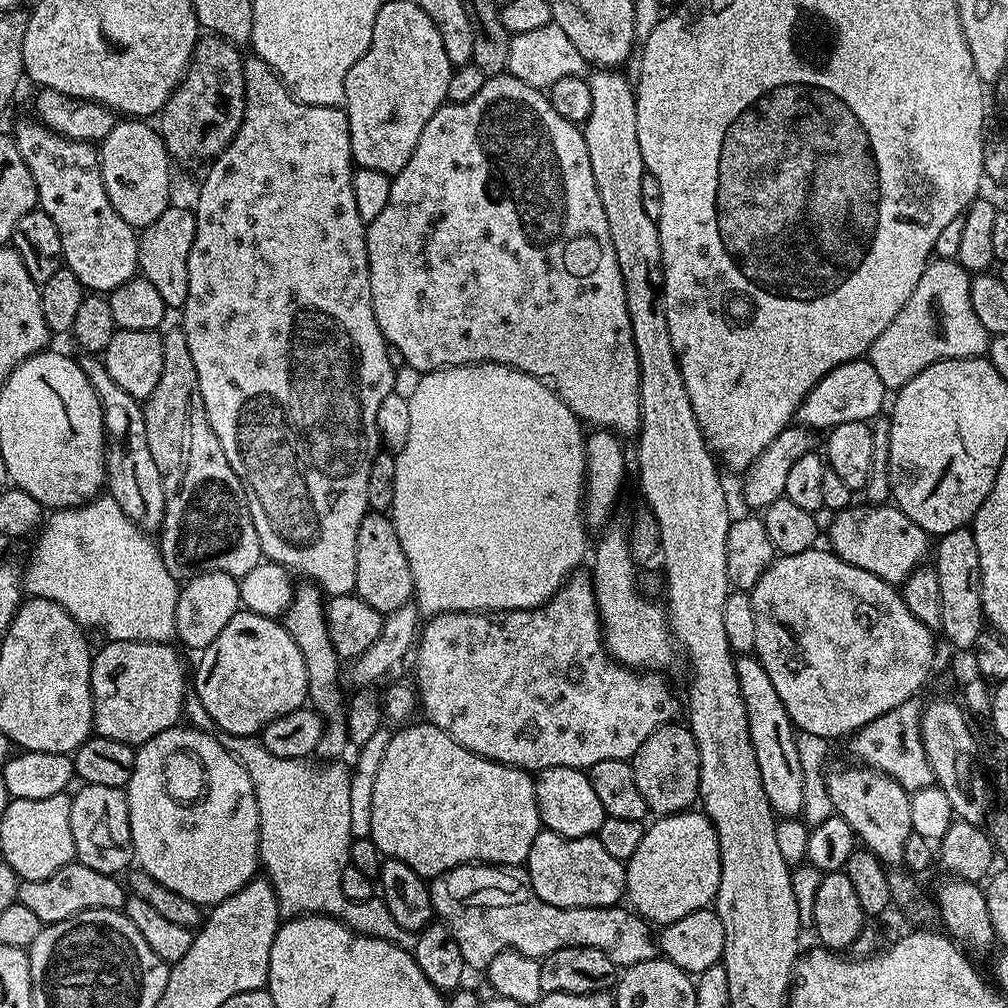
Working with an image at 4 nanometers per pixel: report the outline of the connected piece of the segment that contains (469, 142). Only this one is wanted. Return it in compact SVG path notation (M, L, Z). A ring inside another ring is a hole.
M501 74L487 77L482 90L478 90L478 94L474 94L474 98L470 98L470 102L462 102L461 104L446 102L442 105L434 114L434 118L430 118L430 122L426 122L426 130L422 130L422 138L418 138L418 146L414 150L410 162L406 162L406 166L402 166L402 170L395 173L390 184L390 194L386 206L383 207L382 214L379 214L378 218L374 218L372 223L367 225L366 231L368 234L368 277L370 278L370 298L374 306L374 318L382 330L385 340L389 344L398 346L398 350L402 350L402 358L411 368L423 374L435 372L436 369L445 366L453 368L459 364L505 364L531 376L537 376L539 380L545 381L555 388L556 393L562 398L562 402L566 402L566 406L570 406L570 410L585 425L596 424L592 426L600 430L611 430L621 437L635 437L639 433L640 371L638 370L638 354L634 346L634 334L630 330L630 314L626 310L626 290L622 282L622 270L618 270L618 258L614 254L614 242L610 242L610 226L606 222L606 210L602 210L602 198L598 198L598 186L594 186L594 170L590 170L590 150L586 150L583 131L566 118L562 118L562 114L558 114L558 110L554 110L554 106L548 101L547 95L541 89L532 88L526 82L516 80L510 75Z

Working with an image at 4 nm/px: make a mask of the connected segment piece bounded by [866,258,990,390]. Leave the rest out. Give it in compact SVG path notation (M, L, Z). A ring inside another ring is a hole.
M933 259L928 269L918 278L918 286L914 286L914 294L906 298L906 306L894 314L894 322L874 338L869 346L866 359L874 366L878 378L882 378L885 389L898 390L910 382L926 366L930 366L939 360L967 360L969 356L983 357L988 351L990 333L982 322L978 322L978 314L974 314L974 306L970 306L970 286L972 285L970 274L955 259Z

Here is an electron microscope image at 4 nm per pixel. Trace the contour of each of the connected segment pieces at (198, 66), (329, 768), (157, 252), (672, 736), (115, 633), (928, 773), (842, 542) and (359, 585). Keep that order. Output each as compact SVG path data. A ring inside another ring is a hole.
M201 35L192 52L192 60L180 85L170 94L158 113L158 131L169 157L180 164L204 164L228 149L228 144L242 126L246 106L244 61L241 49L220 36Z
M217 731L215 737L216 741L243 766L246 774L250 774L260 815L260 864L263 875L276 892L281 917L313 914L332 916L362 936L389 940L391 944L397 944L402 950L412 953L416 945L416 933L402 930L402 926L394 922L390 910L384 908L383 900L373 898L362 904L355 904L346 898L346 894L342 894L342 870L344 865L349 863L348 851L353 842L350 828L352 774L349 765L344 765L344 762L328 762L320 766L324 768L315 768L314 765L308 764L312 762L307 759L274 758L274 754L270 754L270 750L266 750L266 746L260 743L256 736L231 736L229 732Z
M169 206L158 214L158 218L139 233L138 269L139 275L150 281L158 290L165 309L183 309L188 293L188 263L190 246L194 246L196 233L196 213L191 207L176 208Z
M669 722L654 730L654 734L650 734L650 738L638 746L630 761L634 782L638 782L642 798L646 798L649 813L657 817L689 811L700 794L700 755L696 739L692 736L691 728L676 723Z
M101 494L86 504L53 511L47 517L47 524L48 529L41 534L28 560L28 568L26 564L22 572L22 588L29 597L61 604L81 628L97 628L108 635L109 641L145 640L166 644L176 636L175 611L181 585L166 570L157 541L122 514L122 506L118 506L113 496Z
M913 698L902 702L902 706L894 706L894 710L874 718L874 722L857 730L847 741L848 748L856 759L853 761L859 762L863 767L885 772L909 794L917 792L920 788L933 787L934 784L930 758L926 756L926 746L922 746L920 733L922 704L918 701L919 699Z
M891 503L863 507L844 508L831 517L833 518L832 525L826 528L826 540L828 536L829 542L832 543L829 544L831 551L835 552L839 560L845 560L850 566L858 566L858 570L866 570L870 574L882 578L882 582L893 586L902 586L911 578L913 572L927 561L924 560L927 556L929 559L929 534L926 530L922 530L922 526L918 526L918 522L914 522L903 510Z
M369 511L368 515L362 518L362 526L358 526L355 595L360 596L362 602L370 602L370 606L374 606L374 610L381 614L398 610L398 606L406 606L413 599L410 562L406 562L406 554L402 554L402 542L398 542L398 530L394 530L391 515Z

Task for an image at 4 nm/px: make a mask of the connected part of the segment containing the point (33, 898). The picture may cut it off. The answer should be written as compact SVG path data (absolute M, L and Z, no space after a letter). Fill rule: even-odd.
M73 862L62 866L50 878L41 880L20 880L16 899L22 906L26 906L40 920L41 925L62 922L79 912L91 908L123 909L126 899L126 888L119 884L116 876L107 876L98 870L90 870L90 866Z

